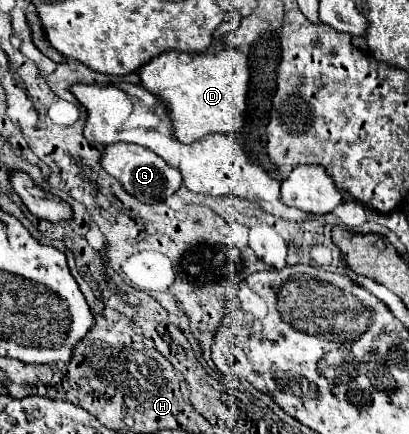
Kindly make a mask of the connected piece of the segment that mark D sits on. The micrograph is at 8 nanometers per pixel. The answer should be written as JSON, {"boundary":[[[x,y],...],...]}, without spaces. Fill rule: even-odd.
{"boundary":[[[238,49],[220,53],[166,51],[138,69],[140,85],[168,107],[174,139],[194,143],[210,133],[234,133],[244,125],[248,93],[248,59]]]}

